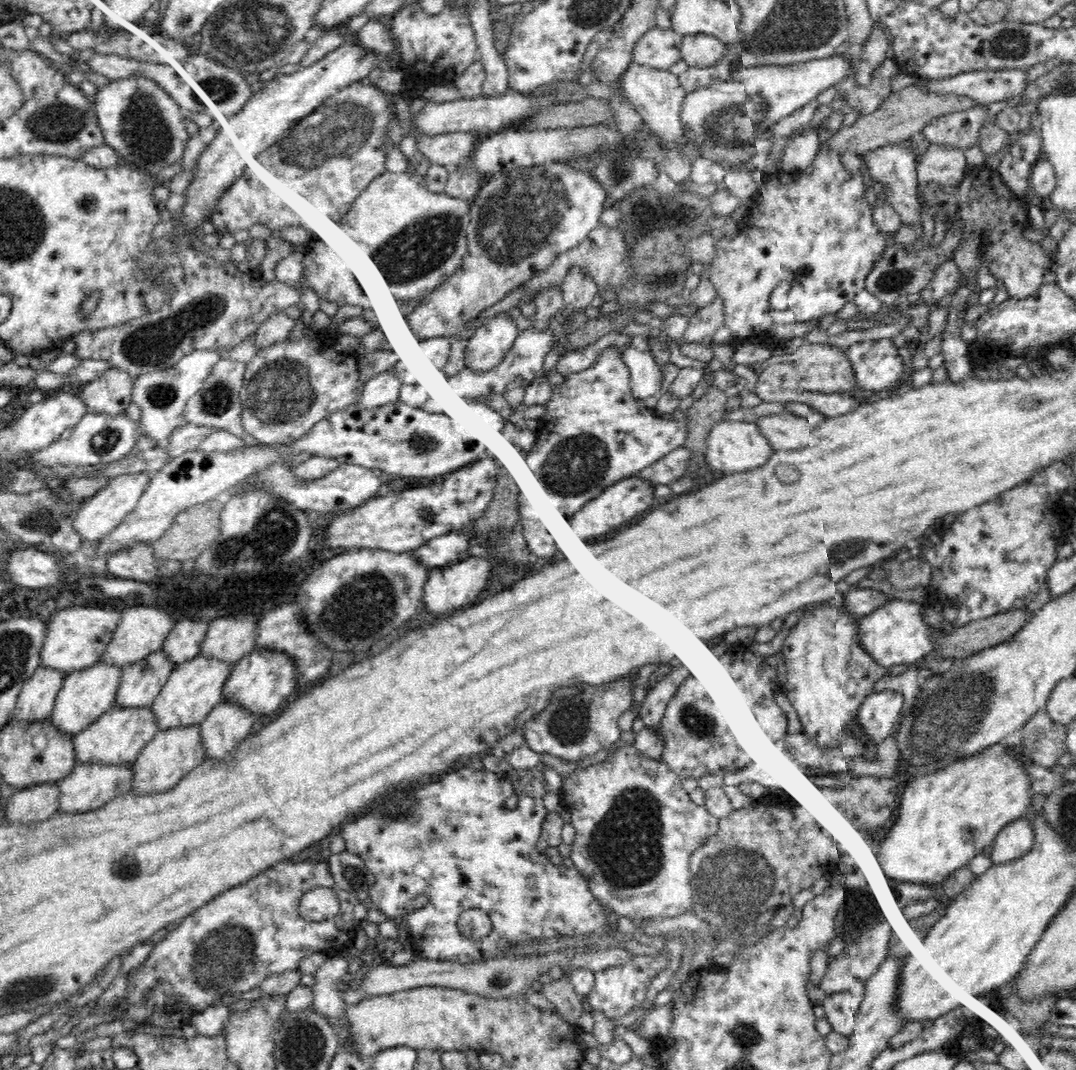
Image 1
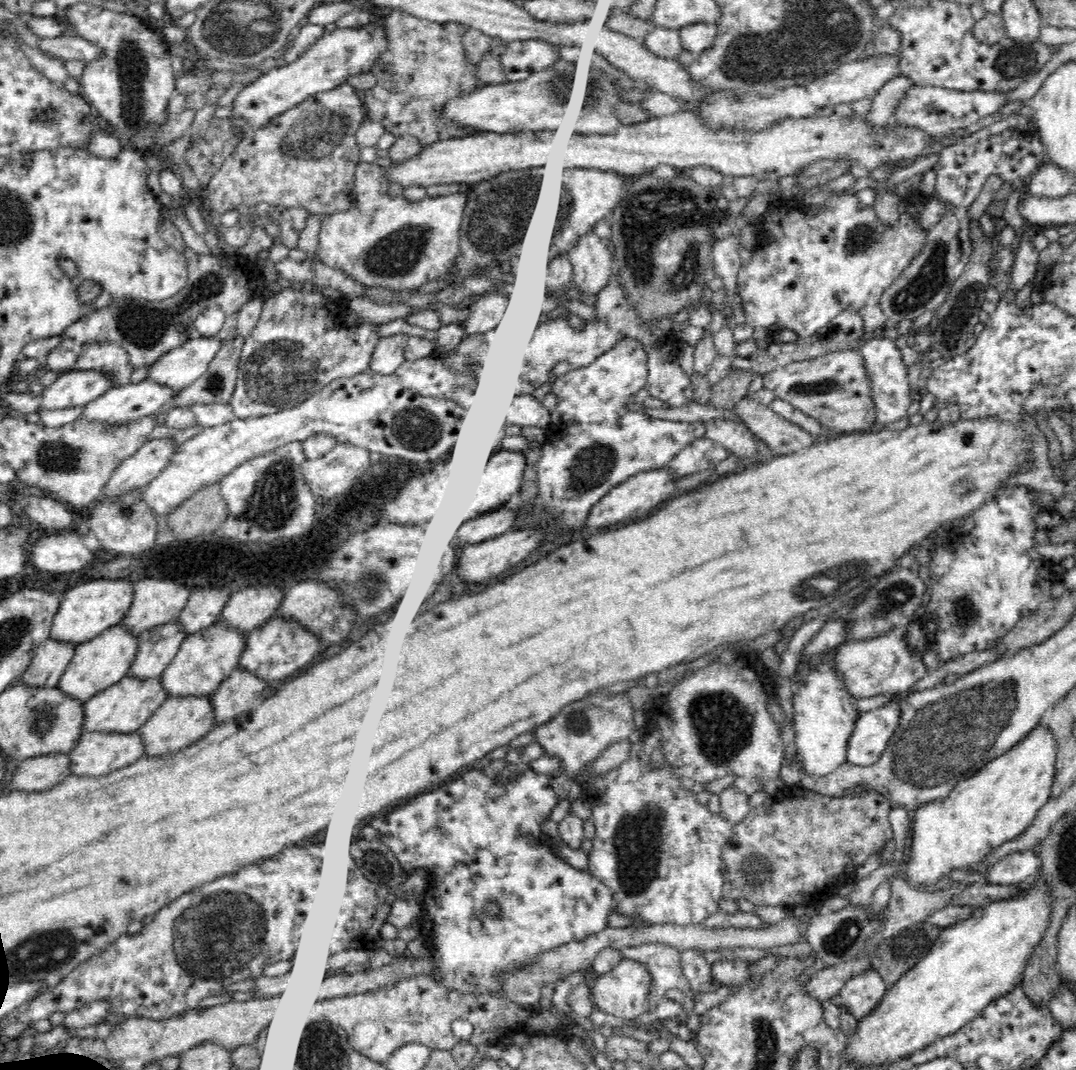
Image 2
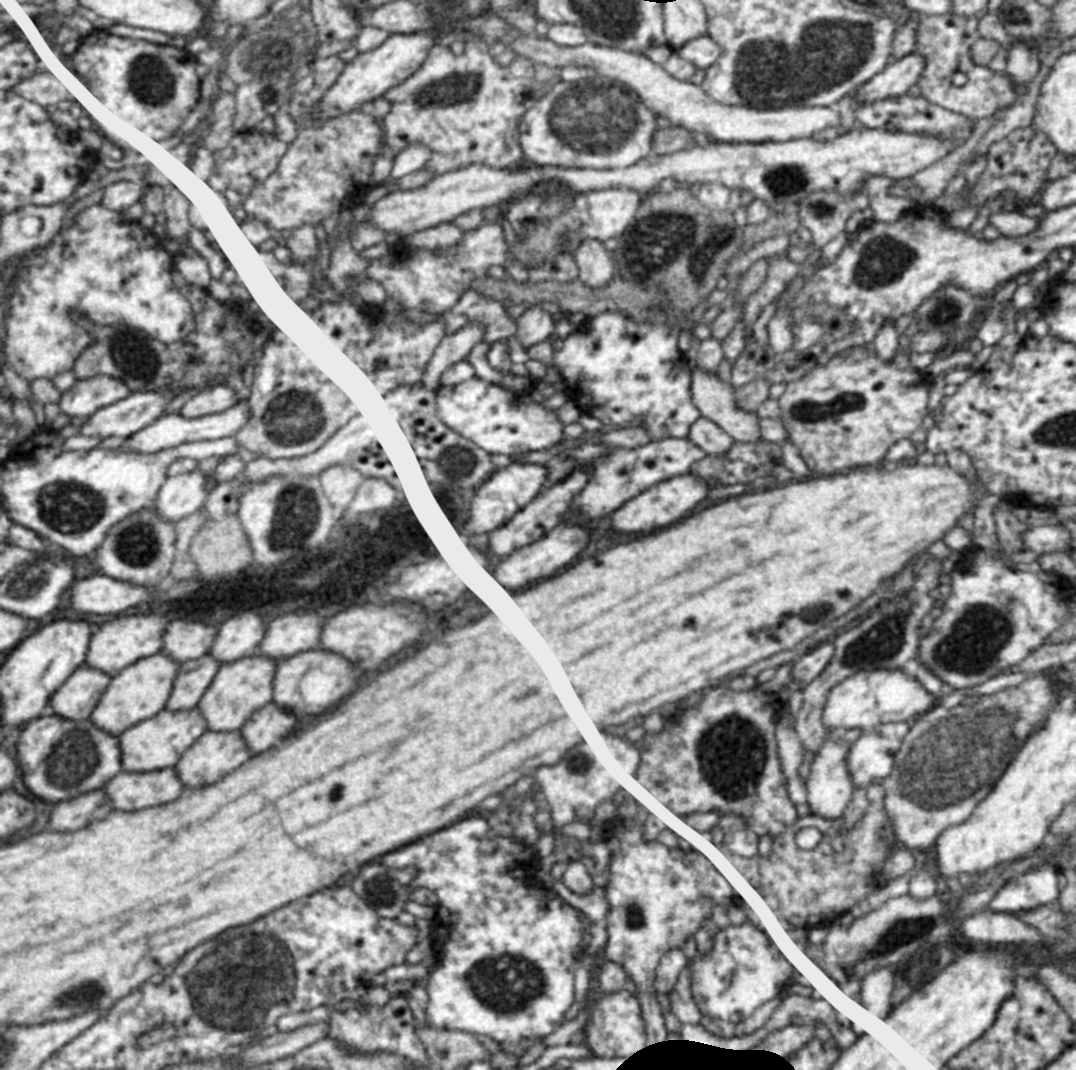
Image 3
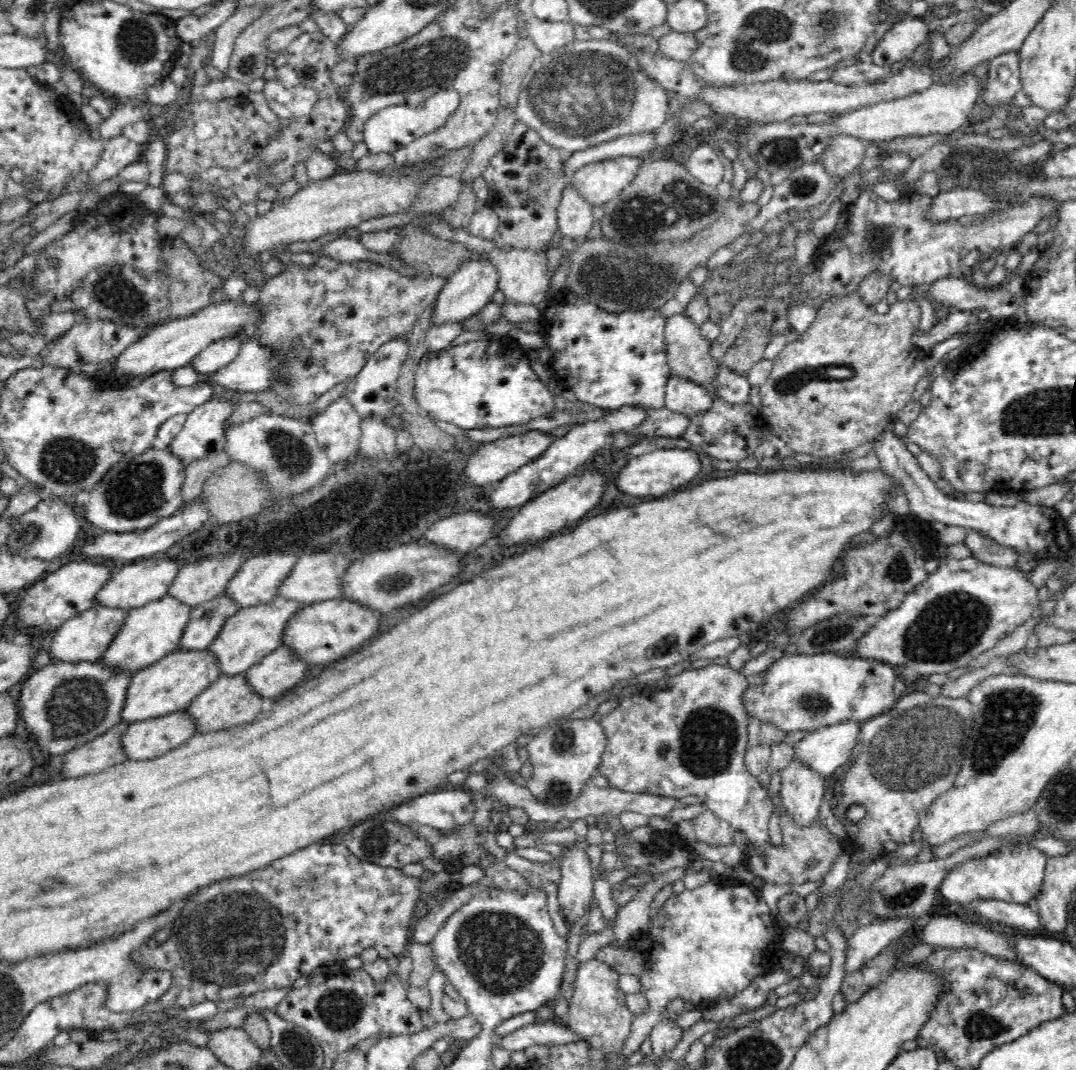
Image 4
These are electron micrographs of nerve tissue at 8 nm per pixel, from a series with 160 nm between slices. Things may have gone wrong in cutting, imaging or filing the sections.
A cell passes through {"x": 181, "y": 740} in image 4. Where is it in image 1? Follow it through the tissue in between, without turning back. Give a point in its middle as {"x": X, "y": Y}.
{"x": 89, "y": 787}

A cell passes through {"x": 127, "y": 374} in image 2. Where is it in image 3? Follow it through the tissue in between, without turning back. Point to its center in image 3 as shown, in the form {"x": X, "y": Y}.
{"x": 89, "y": 395}

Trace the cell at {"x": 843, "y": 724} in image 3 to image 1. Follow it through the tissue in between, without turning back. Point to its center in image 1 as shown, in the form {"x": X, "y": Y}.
{"x": 895, "y": 635}

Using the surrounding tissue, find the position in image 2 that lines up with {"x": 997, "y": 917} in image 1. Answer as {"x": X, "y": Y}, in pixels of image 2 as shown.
{"x": 1004, "y": 931}

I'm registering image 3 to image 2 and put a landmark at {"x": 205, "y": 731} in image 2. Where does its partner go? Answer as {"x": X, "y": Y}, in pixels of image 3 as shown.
{"x": 223, "y": 776}

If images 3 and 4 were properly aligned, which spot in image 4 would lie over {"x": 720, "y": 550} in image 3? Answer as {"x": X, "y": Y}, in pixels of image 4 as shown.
{"x": 700, "y": 524}

